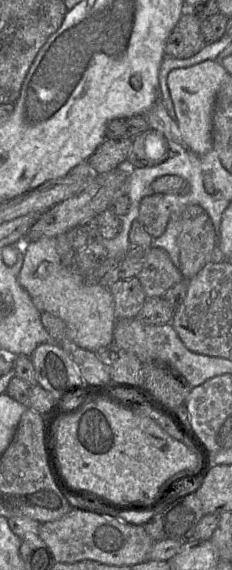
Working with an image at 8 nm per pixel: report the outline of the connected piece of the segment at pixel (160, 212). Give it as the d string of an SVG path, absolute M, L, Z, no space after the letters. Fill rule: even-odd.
M158 194L141 200L138 220L152 238L158 238L165 232L170 217L170 204Z

